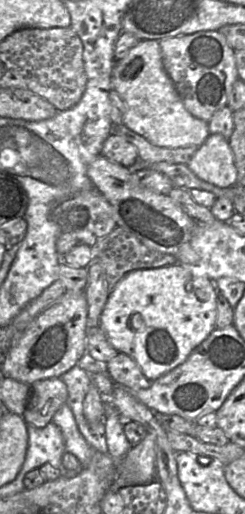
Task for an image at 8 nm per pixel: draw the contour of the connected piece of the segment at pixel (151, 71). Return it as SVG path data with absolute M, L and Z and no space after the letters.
M140 40L123 59L116 62L112 72L112 89L117 91L125 104L123 124L154 145L169 148L199 147L210 135L208 122L194 117L185 108L173 81L165 71L159 40Z

